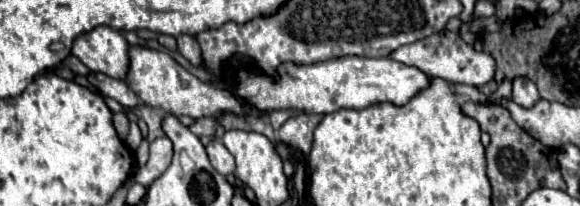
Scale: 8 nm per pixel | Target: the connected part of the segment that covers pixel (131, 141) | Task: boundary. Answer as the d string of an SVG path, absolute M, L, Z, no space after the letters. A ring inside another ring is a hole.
M130 122L129 133L125 142L133 149L136 150L143 140L141 130L136 122Z

